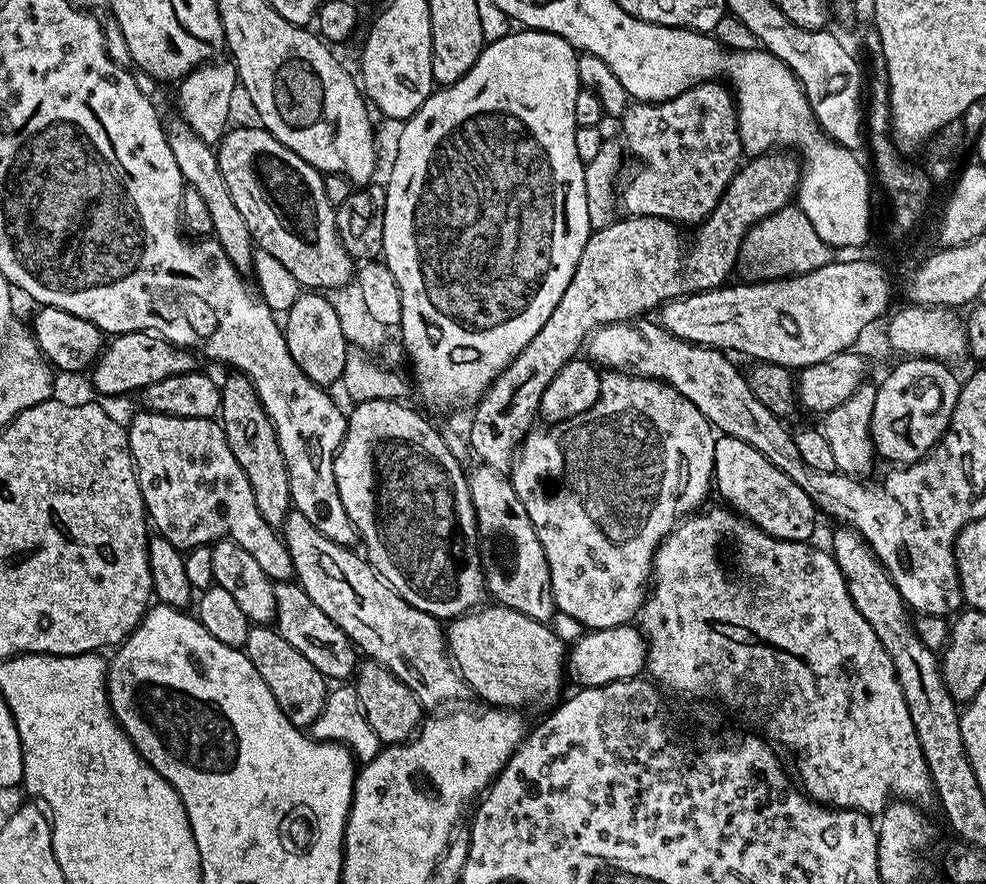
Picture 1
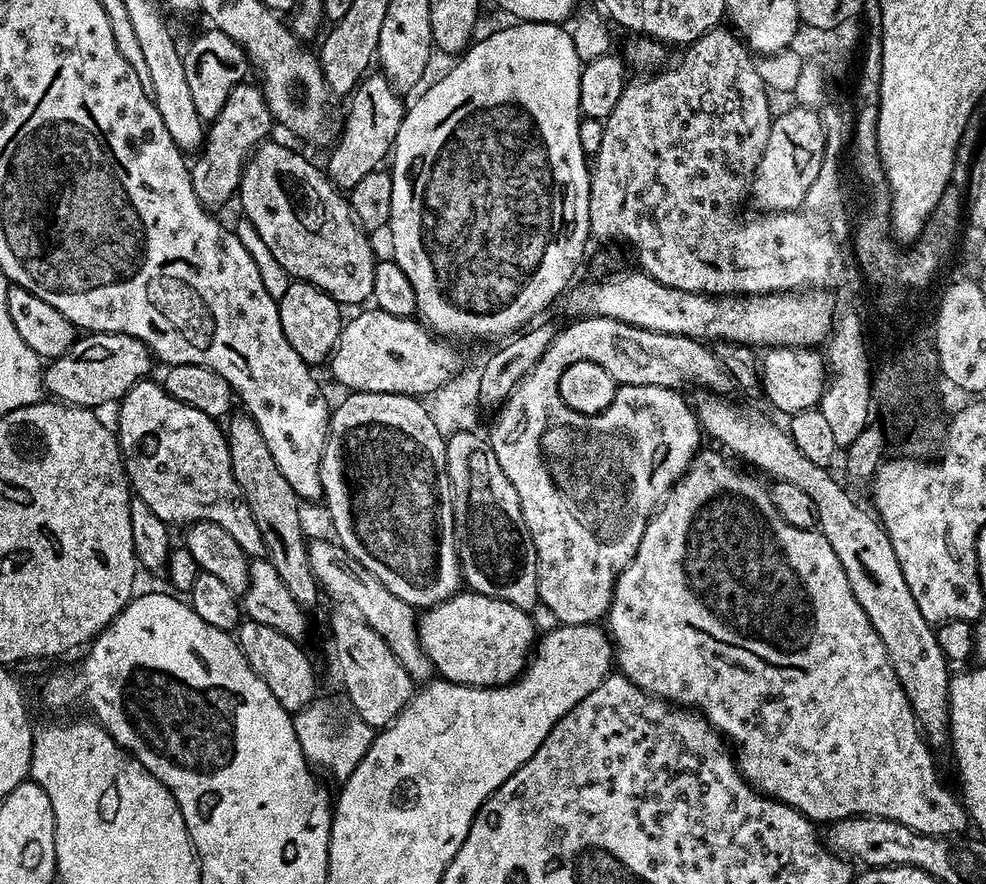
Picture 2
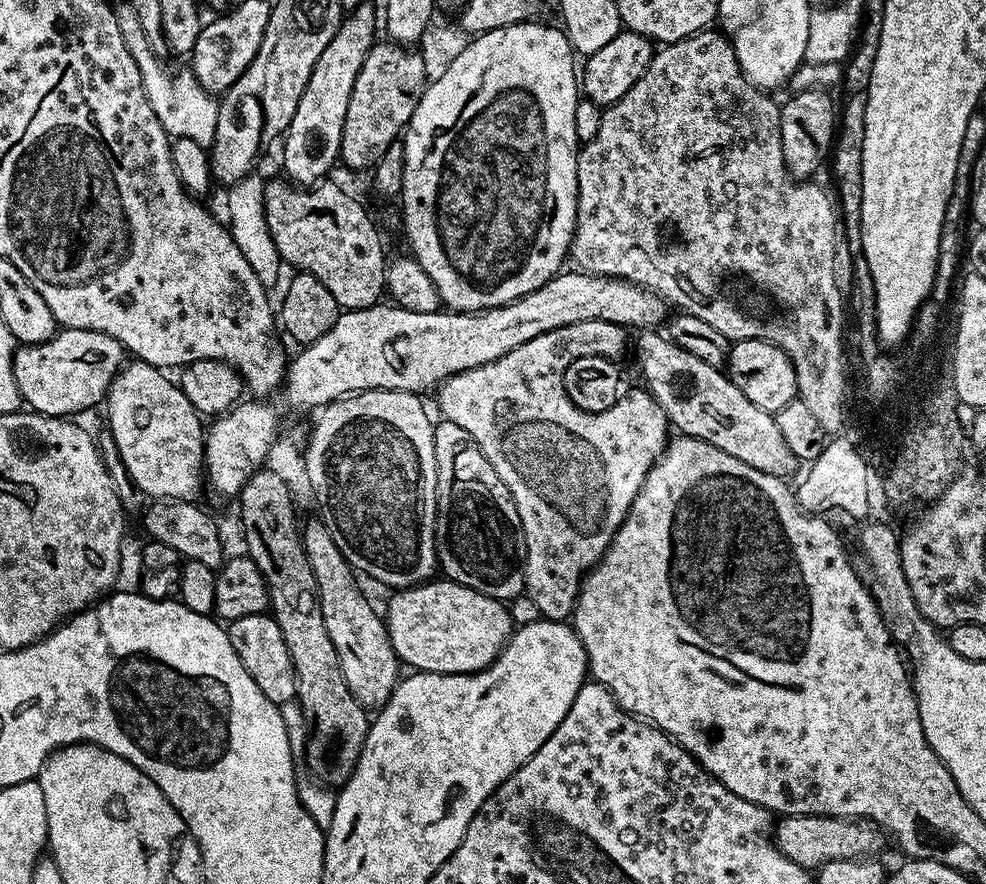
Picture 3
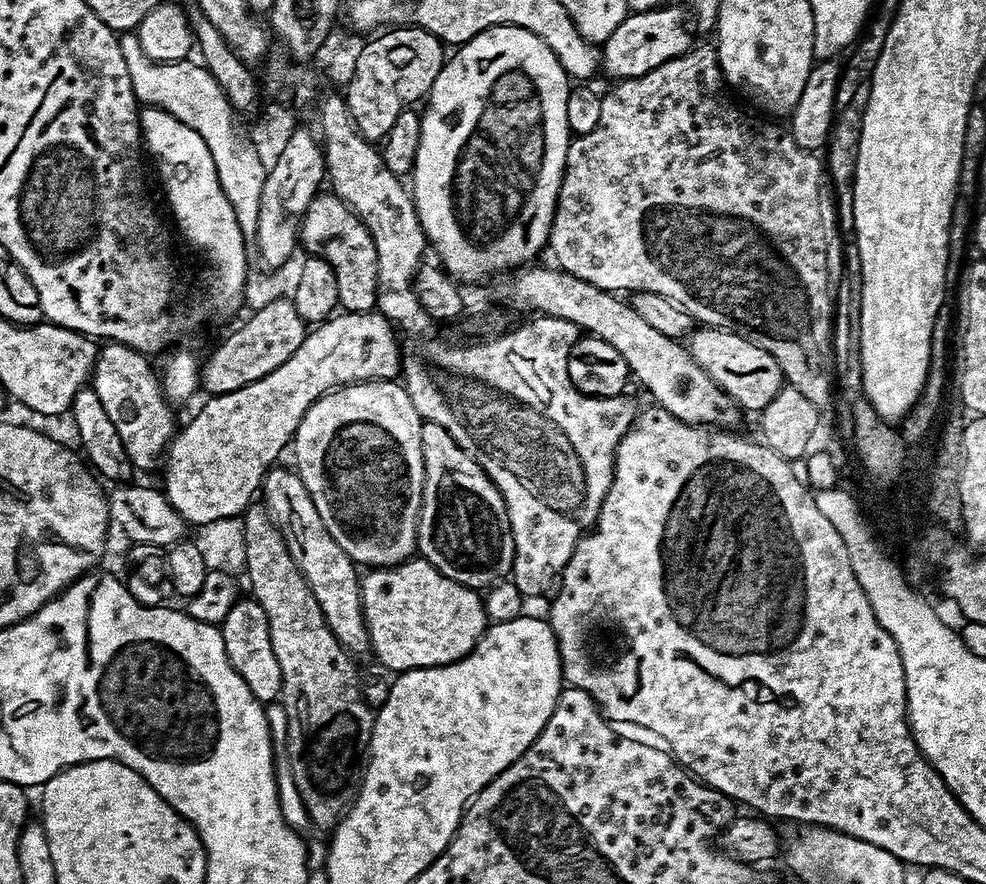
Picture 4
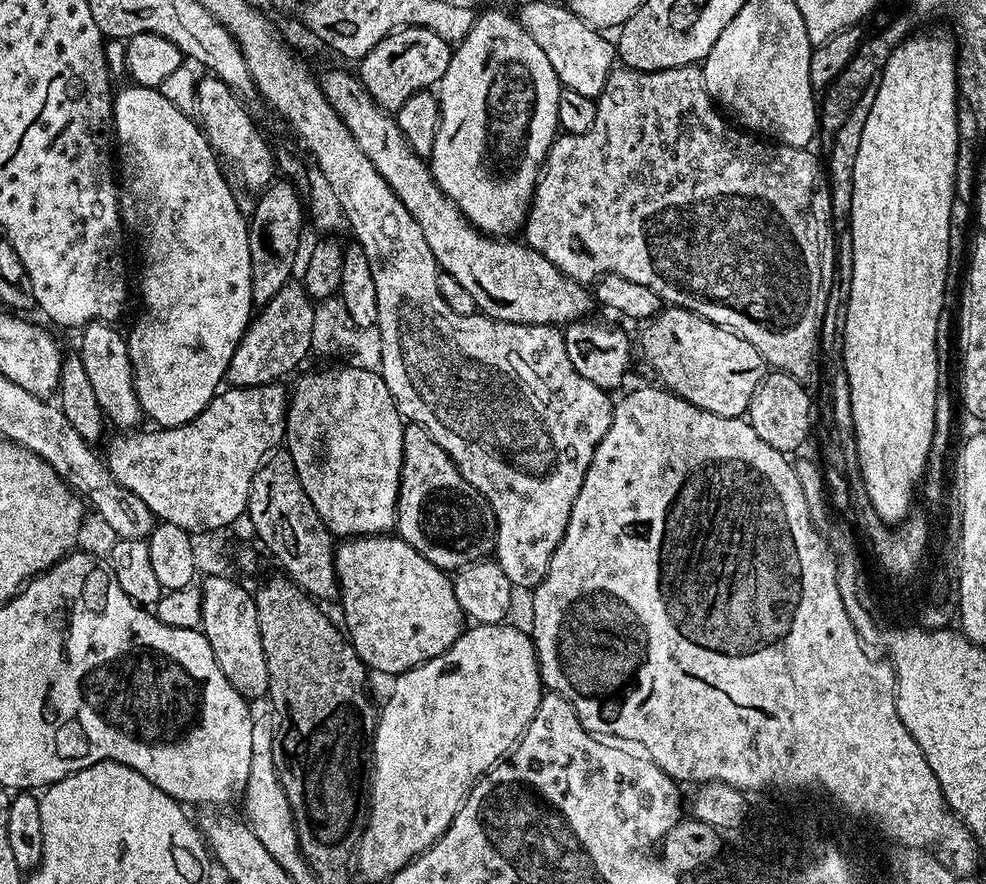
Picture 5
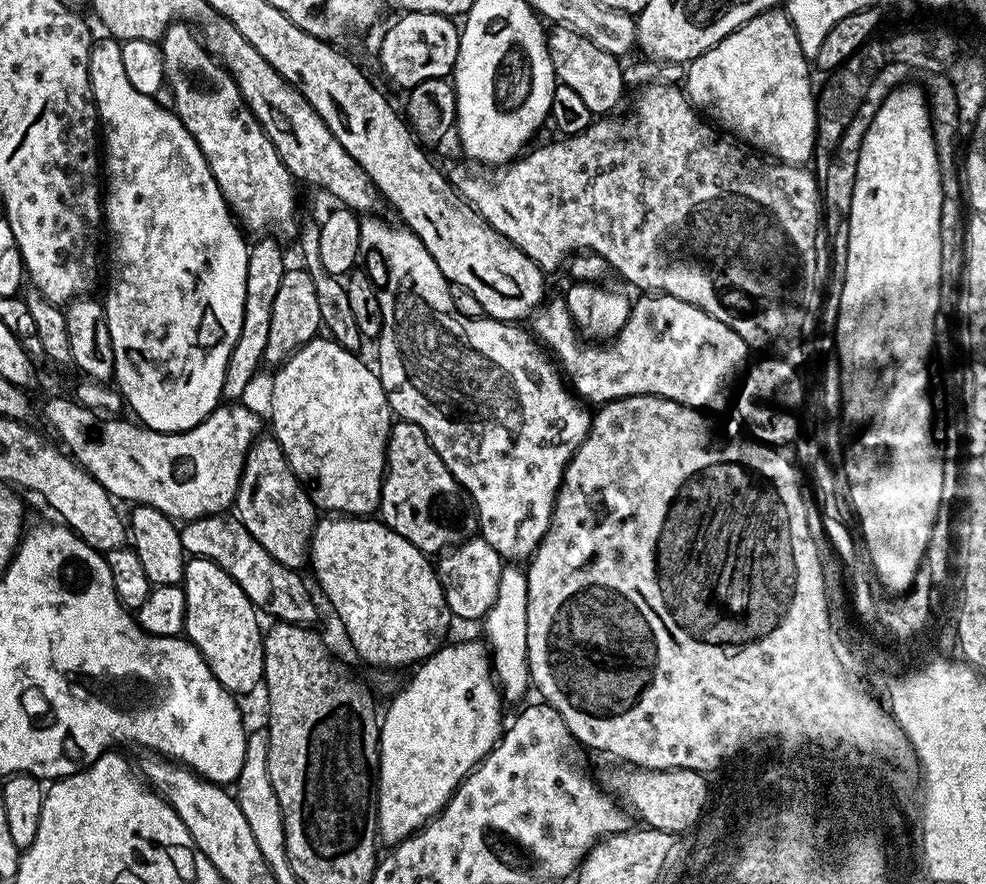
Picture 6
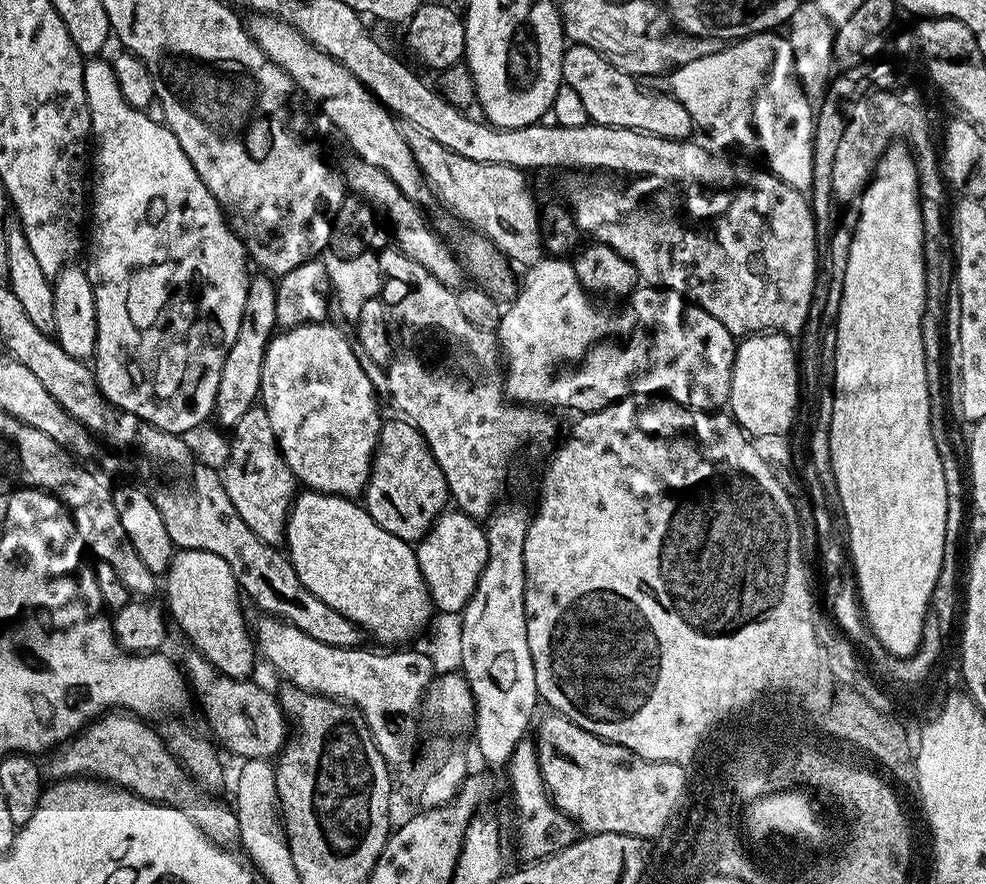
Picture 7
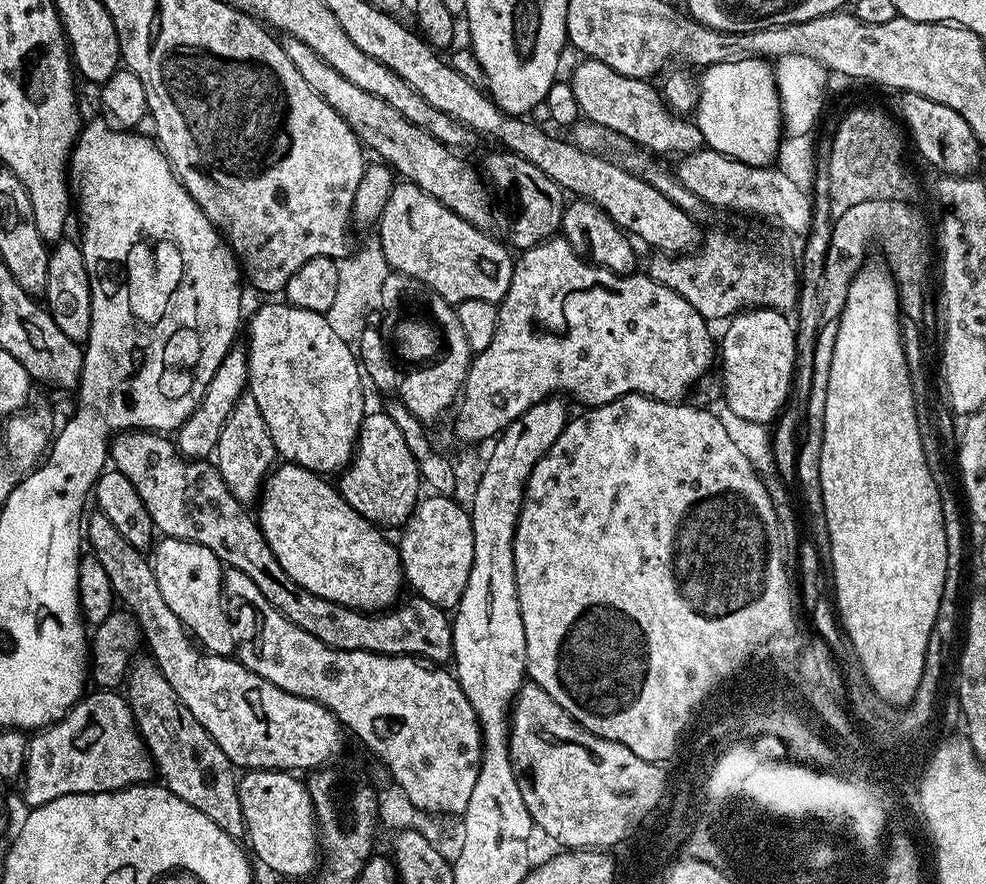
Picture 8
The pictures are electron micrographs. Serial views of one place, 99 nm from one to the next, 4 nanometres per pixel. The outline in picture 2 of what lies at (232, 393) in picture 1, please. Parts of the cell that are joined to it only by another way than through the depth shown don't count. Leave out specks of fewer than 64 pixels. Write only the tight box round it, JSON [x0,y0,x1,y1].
[226,415,322,610]

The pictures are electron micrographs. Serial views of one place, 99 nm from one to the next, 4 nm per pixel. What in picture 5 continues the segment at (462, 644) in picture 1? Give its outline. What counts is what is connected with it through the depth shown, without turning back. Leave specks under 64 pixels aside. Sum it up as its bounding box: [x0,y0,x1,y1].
[336,535,466,678]

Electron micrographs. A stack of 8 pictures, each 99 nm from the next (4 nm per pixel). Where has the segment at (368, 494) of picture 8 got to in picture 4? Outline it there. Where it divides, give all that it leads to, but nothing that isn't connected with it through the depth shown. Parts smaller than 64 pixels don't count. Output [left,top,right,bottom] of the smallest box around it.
[416,421,516,590]

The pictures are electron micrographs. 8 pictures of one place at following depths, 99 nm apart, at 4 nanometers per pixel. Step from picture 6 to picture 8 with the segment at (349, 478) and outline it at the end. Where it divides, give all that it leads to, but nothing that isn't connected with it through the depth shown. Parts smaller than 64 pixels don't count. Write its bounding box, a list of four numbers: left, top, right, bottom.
[247,302,366,474]

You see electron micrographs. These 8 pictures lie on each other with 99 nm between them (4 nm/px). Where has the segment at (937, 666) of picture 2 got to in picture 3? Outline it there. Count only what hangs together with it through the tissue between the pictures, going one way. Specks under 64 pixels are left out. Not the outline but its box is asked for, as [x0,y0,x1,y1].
[634,330,798,478]

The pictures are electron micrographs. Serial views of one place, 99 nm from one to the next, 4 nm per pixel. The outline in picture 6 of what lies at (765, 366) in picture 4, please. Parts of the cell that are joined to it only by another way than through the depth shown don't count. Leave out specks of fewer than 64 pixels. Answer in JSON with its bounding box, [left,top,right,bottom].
[530,294,749,410]

